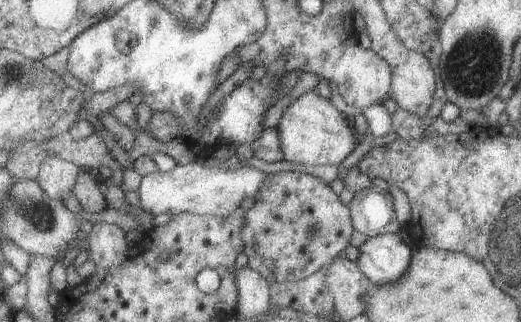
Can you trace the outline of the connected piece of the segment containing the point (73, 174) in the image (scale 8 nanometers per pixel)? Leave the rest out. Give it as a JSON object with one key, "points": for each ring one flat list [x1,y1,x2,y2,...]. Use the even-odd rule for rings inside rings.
{"points":[[50,156,41,165,38,180,52,198,64,200,76,190,82,170,78,164,66,161,60,156]]}

